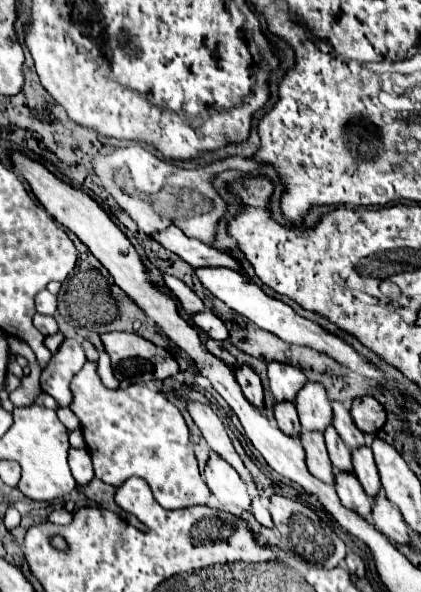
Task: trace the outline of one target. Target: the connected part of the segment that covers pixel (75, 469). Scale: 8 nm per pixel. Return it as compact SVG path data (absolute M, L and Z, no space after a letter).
M68 452L68 463L77 484L86 485L94 478L89 452Z

